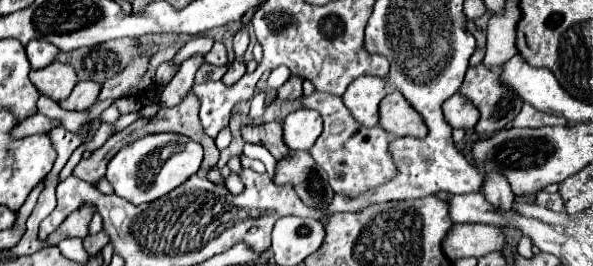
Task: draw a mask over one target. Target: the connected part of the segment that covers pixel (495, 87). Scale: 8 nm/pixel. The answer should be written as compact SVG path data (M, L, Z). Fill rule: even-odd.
M483 64L469 68L459 92L469 98L481 112L481 120L475 130L489 136L497 130L511 126L513 118L519 114L523 102L509 88L497 84L501 68L485 68Z

